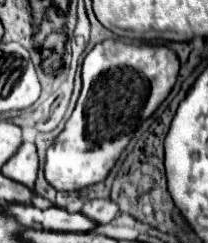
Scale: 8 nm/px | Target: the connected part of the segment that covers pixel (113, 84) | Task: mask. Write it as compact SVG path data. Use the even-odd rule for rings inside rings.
M108 38L100 44L96 44L84 58L81 70L82 88L76 103L76 110L68 118L64 130L58 134L58 138L52 142L52 146L46 152L46 164L44 164L44 176L56 190L80 190L90 184L102 182L114 162L118 160L120 152L128 146L130 136L138 128L140 120L152 116L152 112L160 106L160 102L170 94L180 62L176 64L176 52L168 48L166 44L158 42L142 42L142 44L130 44L118 38Z

